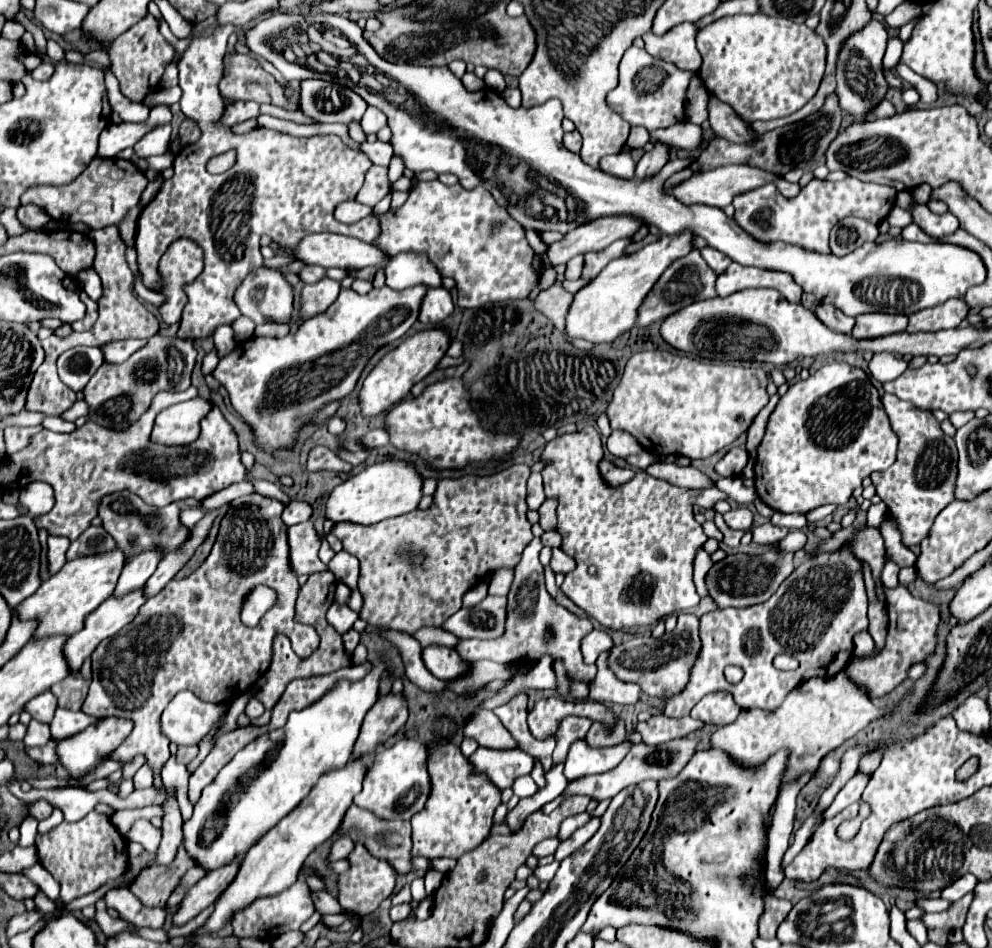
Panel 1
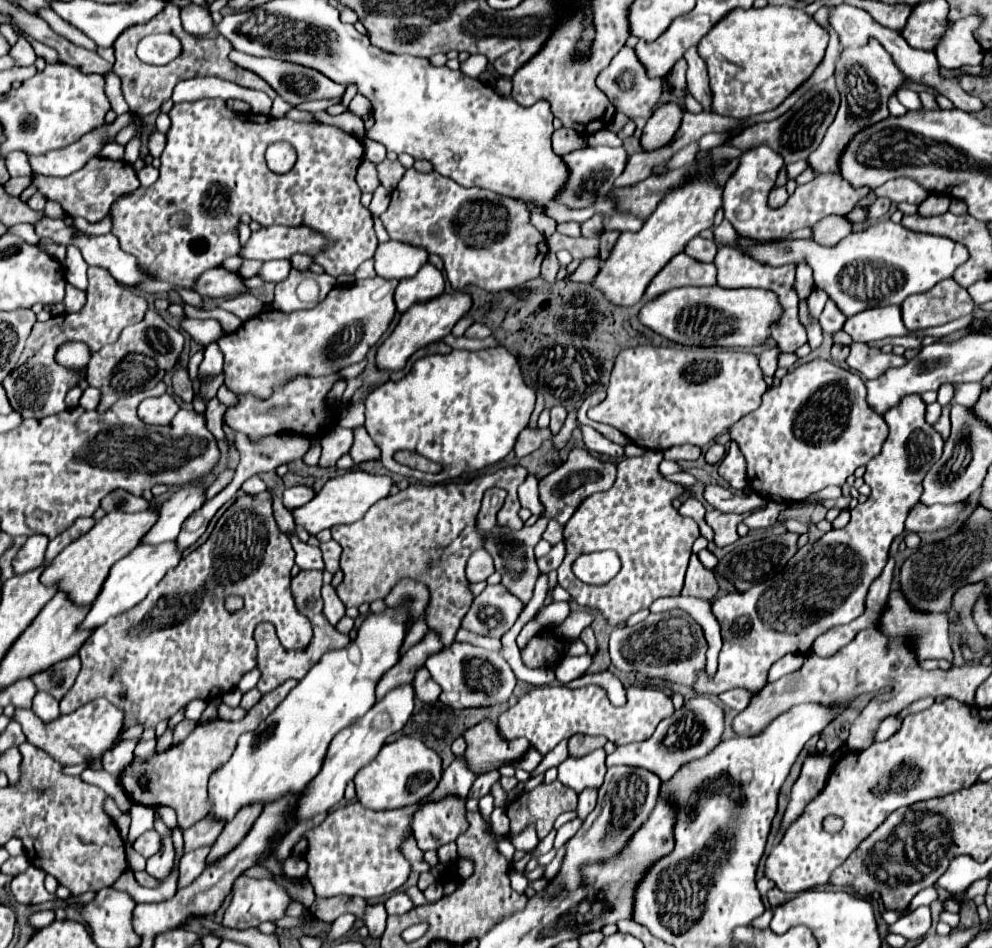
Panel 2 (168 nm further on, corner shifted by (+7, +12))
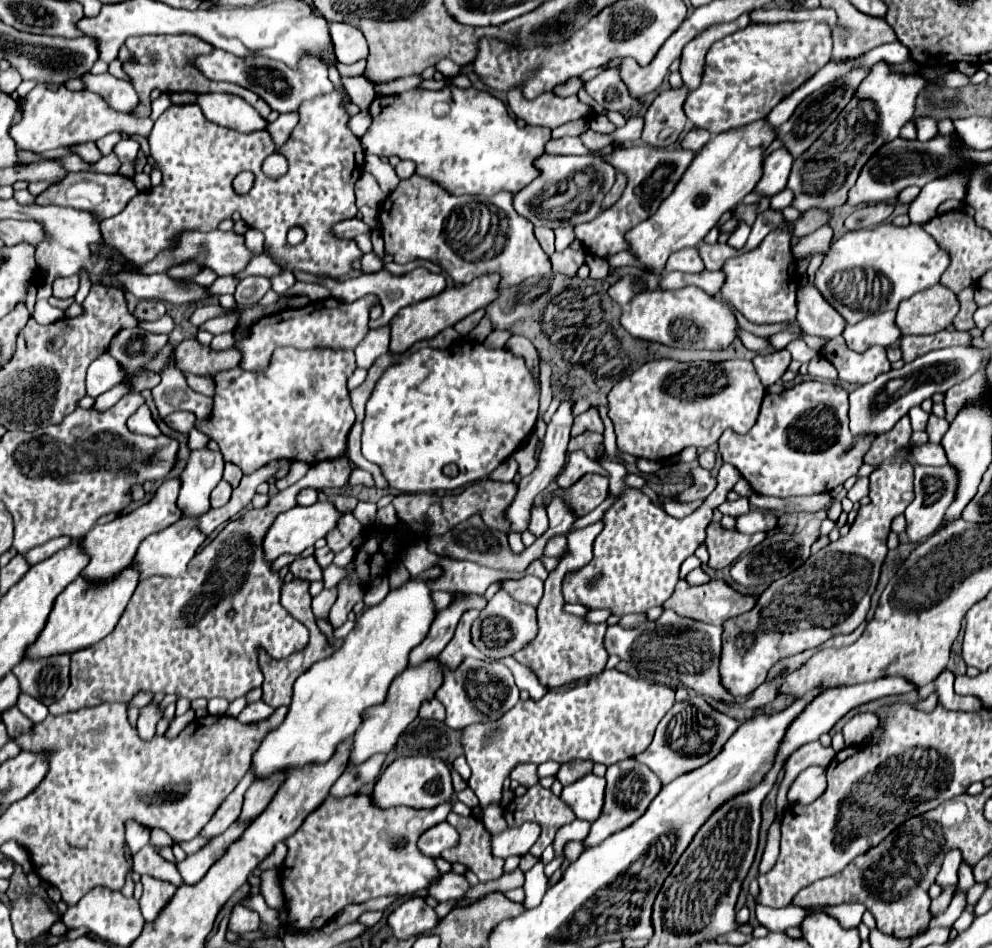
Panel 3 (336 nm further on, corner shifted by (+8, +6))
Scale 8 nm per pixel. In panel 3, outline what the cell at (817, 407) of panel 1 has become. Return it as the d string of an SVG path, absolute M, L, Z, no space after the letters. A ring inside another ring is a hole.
M802 382L796 384L790 390L784 390L782 394L770 394L762 402L762 410L758 416L758 422L748 430L746 434L734 434L732 430L726 430L718 444L720 444L720 456L724 462L732 464L750 484L750 488L756 494L764 496L810 496L810 494L822 494L830 492L832 488L844 484L850 476L858 474L858 468L862 466L862 456L870 448L874 436L856 438L848 430L848 392L840 388L834 382ZM848 444L854 444L850 452L844 452Z

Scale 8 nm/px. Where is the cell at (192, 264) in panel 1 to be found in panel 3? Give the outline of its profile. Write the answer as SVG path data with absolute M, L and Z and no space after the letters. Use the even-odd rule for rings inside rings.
M140 300L134 308L134 316L138 318L138 322L152 322L152 320L158 320L166 314L166 308L162 302L158 300Z

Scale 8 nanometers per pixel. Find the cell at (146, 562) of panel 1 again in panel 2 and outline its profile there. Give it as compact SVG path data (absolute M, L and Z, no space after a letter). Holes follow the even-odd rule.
M183 486L181 490L173 492L169 500L161 506L159 520L155 522L155 526L151 526L151 530L141 538L139 544L175 542L185 518L195 510L199 510L203 502L205 502L205 490L201 490L199 486Z

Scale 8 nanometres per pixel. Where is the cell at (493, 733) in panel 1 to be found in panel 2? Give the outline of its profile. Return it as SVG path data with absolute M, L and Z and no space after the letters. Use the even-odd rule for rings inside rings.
M497 720L479 722L479 726L465 730L463 738L467 740L465 758L475 772L489 772L501 768L503 764L521 758L523 752L529 748L527 738L517 738L515 742L503 740Z

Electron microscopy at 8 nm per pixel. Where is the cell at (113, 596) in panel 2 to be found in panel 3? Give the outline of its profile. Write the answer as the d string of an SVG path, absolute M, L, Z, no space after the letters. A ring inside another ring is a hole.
M184 518L178 520L174 524L170 524L168 528L164 528L162 532L154 532L152 536L148 536L134 558L136 568L140 570L140 578L150 578L150 576L178 576L180 572L186 570L188 562L192 560L192 556L196 554L196 550L200 548L200 544L206 540L206 534L202 534L198 530L198 518Z

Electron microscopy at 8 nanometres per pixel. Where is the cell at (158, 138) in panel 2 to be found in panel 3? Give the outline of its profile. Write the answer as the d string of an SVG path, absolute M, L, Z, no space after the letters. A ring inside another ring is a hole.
M44 84L36 86L28 100L24 102L22 120L10 128L10 136L14 138L16 146L20 150L30 150L36 154L74 146L80 142L94 142L110 132L124 132L126 136L148 136L152 128L152 118L138 118L132 114L120 114L114 112L98 94L82 90L82 92L70 92L66 86L60 86L56 90L46 88Z

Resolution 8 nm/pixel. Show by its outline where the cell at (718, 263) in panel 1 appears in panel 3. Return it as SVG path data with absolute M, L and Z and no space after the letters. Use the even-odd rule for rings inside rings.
M684 248L678 250L670 256L670 260L666 262L666 272L688 272L688 274L696 274L704 270L704 264L698 256L696 248Z

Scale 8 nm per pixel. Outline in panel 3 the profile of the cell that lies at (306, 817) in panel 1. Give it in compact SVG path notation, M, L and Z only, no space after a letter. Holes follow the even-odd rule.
M430 658L430 660L426 660L418 666L406 666L404 672L400 672L394 678L394 684L390 684L386 704L374 706L366 712L362 726L356 730L356 734L352 738L350 764L360 764L360 762L364 762L366 758L370 758L372 754L378 754L378 752L388 754L394 748L398 736L418 716L420 704L434 698L434 692L438 690L438 684L442 684L442 670L440 670L440 660L438 658Z

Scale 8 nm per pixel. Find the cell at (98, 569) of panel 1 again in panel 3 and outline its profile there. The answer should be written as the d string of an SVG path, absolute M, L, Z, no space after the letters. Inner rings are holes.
M168 478L154 492L154 496L152 496L150 502L142 504L140 508L136 508L136 510L132 510L128 514L120 514L118 518L114 518L112 522L108 522L104 526L94 526L86 534L86 540L82 540L82 546L86 548L86 552L90 556L90 562L84 568L82 576L88 578L88 580L108 582L112 576L116 576L120 570L124 570L134 560L138 544L146 536L150 536L150 534L154 534L154 532L158 532L158 530L162 530L162 528L178 522L182 518L182 510L176 504L178 490L180 490L180 478Z

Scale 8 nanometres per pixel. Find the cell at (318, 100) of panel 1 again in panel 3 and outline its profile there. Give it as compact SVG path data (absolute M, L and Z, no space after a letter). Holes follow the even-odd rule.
M214 48L206 56L196 56L190 64L194 68L198 68L198 72L202 72L208 80L230 82L230 84L238 84L242 88L248 88L248 90L256 92L272 110L276 110L280 114L296 112L298 106L304 100L310 100L314 96L328 94L328 92L334 90L334 84L328 78L326 64L322 64L320 60L310 60L310 56L306 56L306 60L302 60L302 64L298 64L298 68L290 68L290 66L286 66L282 62L268 60L264 56L238 58L234 54L228 54L224 50Z

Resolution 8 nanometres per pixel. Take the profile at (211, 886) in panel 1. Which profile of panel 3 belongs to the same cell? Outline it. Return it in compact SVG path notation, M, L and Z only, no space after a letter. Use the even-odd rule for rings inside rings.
M282 772L278 776L268 776L266 780L254 780L254 784L246 790L240 820L250 820L260 816L260 812L270 804L270 800L274 798L276 790L284 780L286 776L282 776Z

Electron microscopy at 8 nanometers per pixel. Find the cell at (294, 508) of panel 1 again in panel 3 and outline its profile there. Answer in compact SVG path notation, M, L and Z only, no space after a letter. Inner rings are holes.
M304 488L298 494L298 504L300 506L312 506L312 504L316 504L316 500L318 500L318 492L314 488Z

